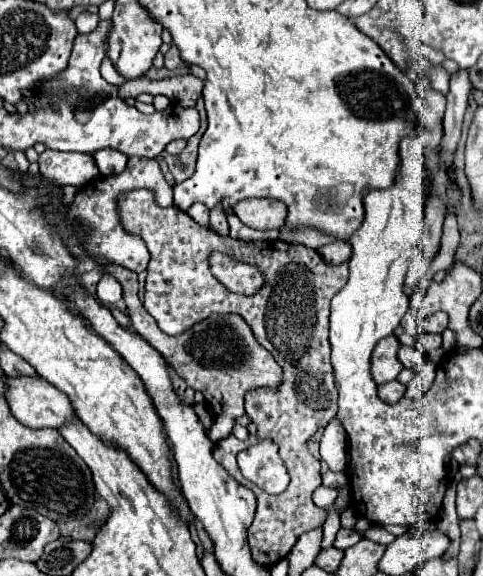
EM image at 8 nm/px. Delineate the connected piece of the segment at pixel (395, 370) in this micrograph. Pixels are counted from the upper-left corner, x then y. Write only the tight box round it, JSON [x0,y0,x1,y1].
[371,334,403,384]

